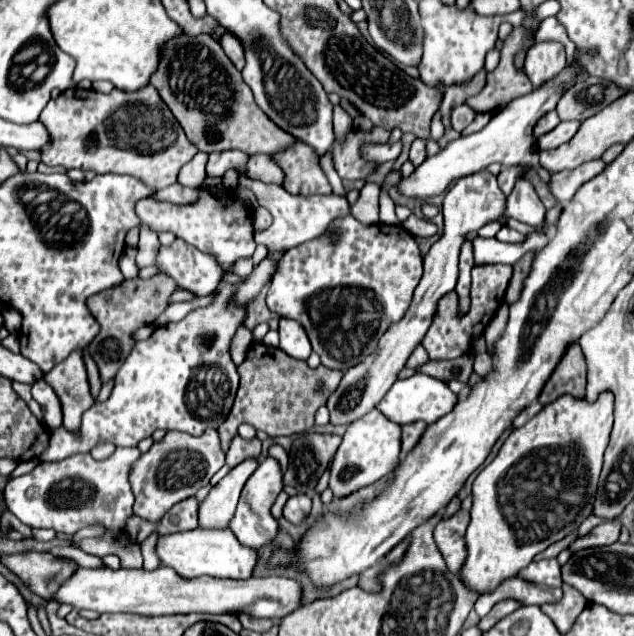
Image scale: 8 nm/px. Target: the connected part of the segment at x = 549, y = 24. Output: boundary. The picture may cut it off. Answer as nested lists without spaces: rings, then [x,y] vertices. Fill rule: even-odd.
[[[544,19],[538,33],[536,33],[536,41],[560,41],[566,49],[566,57],[568,57],[568,63],[572,61],[572,55],[576,51],[576,45],[570,43],[568,35],[566,35],[566,29],[556,21],[556,19]]]

